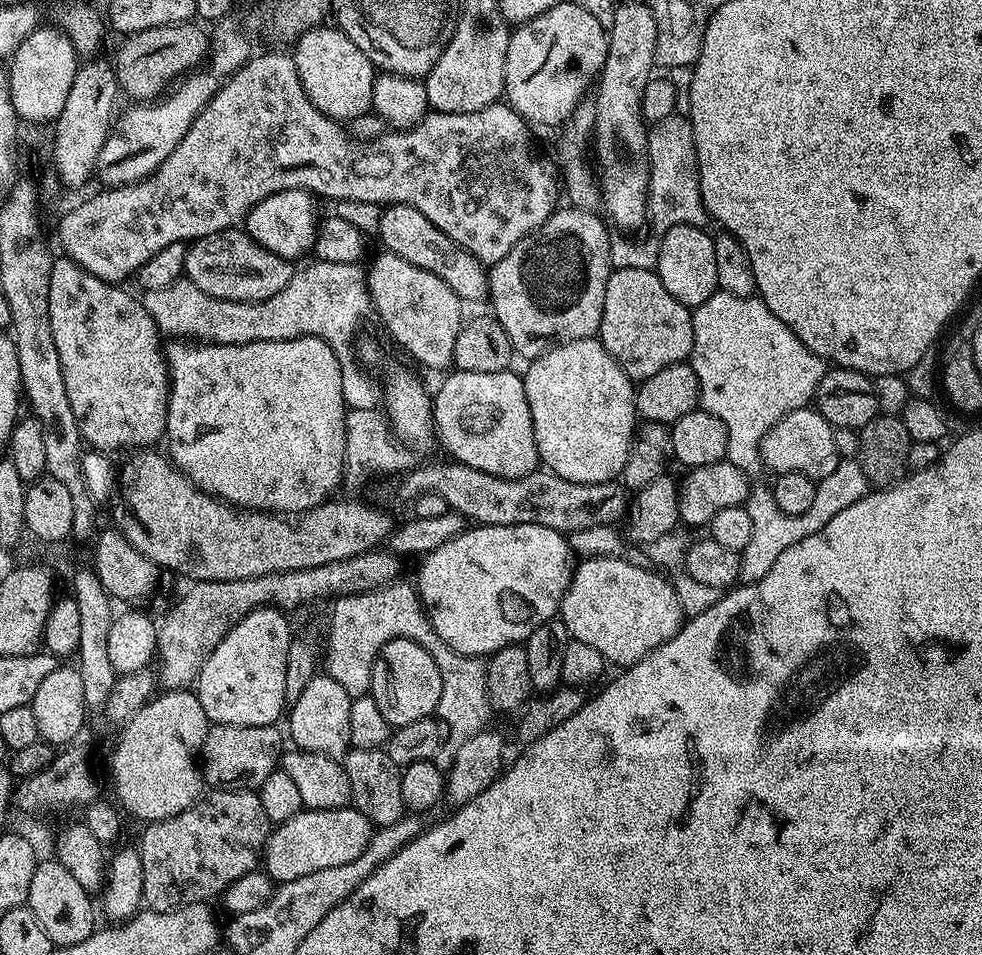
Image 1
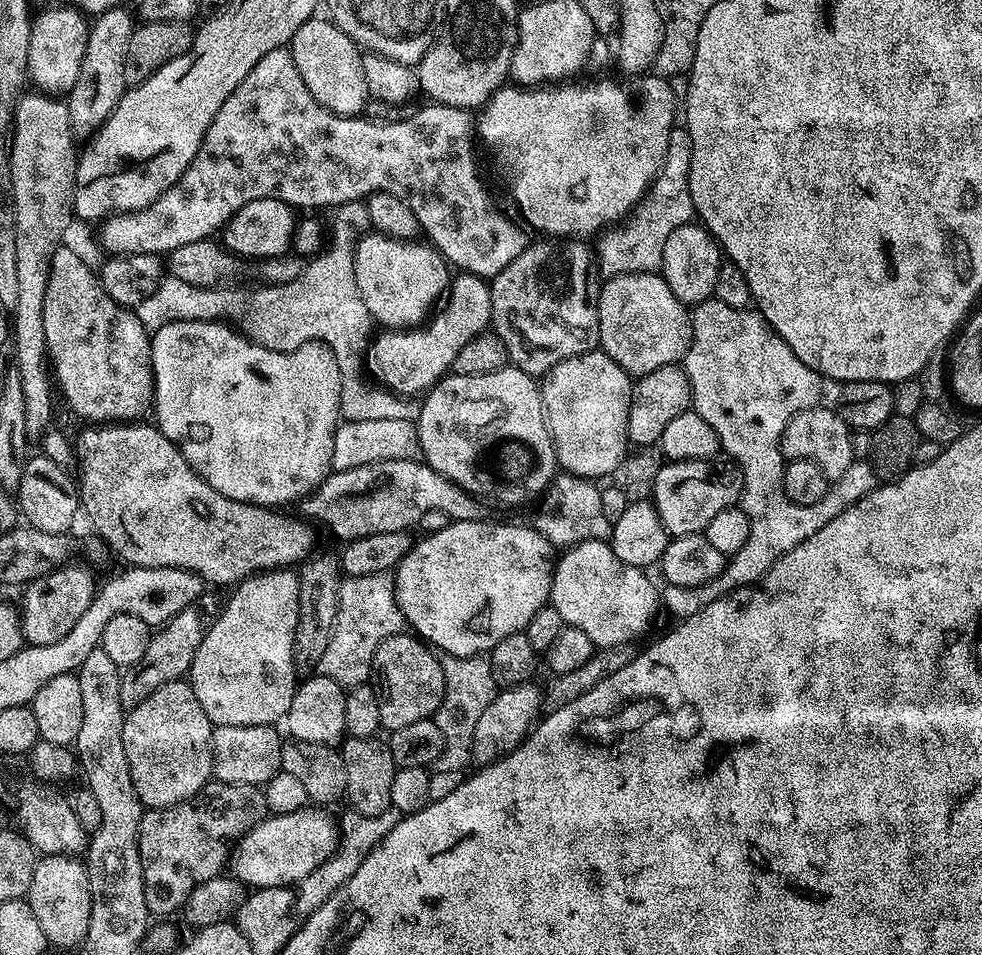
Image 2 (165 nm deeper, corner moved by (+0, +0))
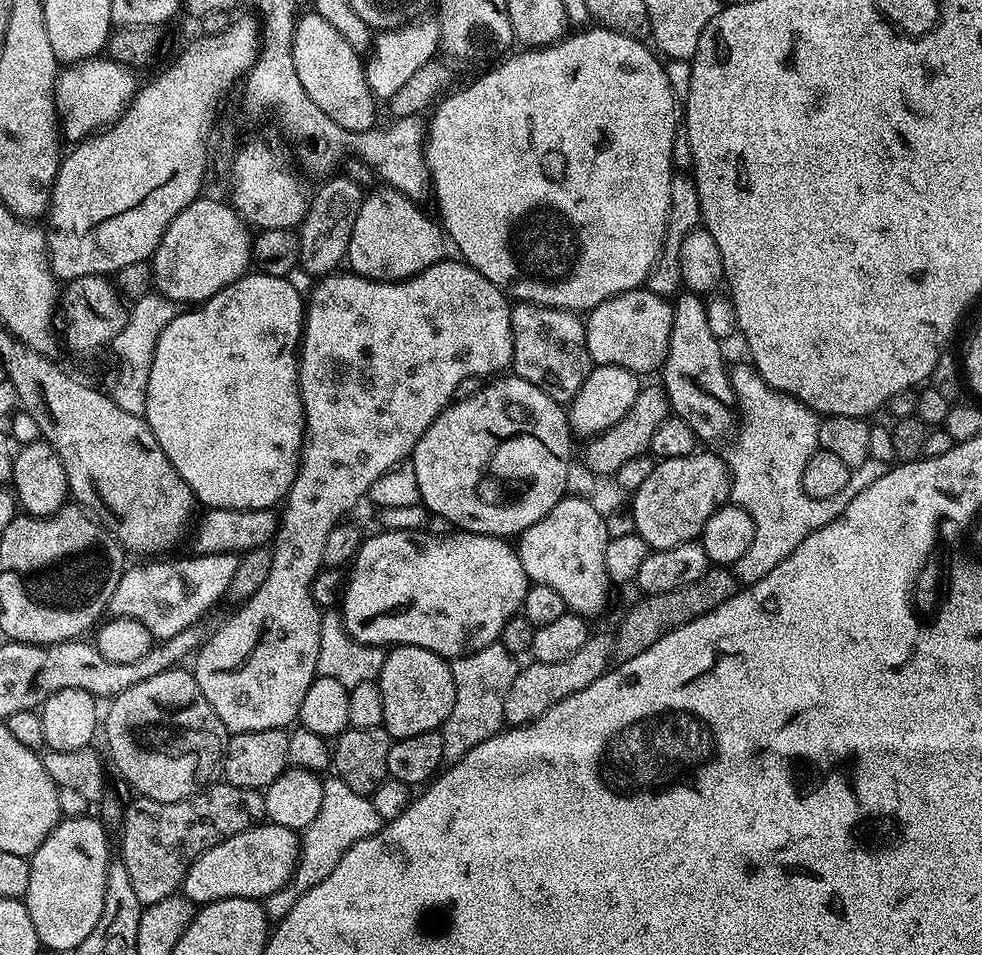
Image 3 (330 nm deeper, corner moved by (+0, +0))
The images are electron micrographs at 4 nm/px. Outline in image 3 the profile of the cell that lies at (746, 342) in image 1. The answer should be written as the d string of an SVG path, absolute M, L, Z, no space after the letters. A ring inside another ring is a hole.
M745 362L745 364L738 365L736 369L733 367L730 375L732 377L732 393L736 395L738 401L738 426L740 422L740 429L736 432L736 441L732 444L732 453L727 453L726 456L726 463L732 474L730 500L739 508L744 508L746 514L750 514L750 518L754 522L754 542L750 542L750 550L746 550L746 554L742 554L742 558L738 558L738 562L731 565L730 571L741 585L747 586L766 578L766 574L770 574L770 570L774 570L774 566L778 566L778 562L782 562L782 558L786 558L791 552L798 550L798 545L804 539L810 538L810 534L814 534L814 530L822 530L822 526L834 522L834 518L838 518L838 514L842 514L842 510L846 510L846 506L850 506L850 502L854 502L854 498L858 498L858 494L862 494L862 490L866 490L866 486L878 482L878 478L882 478L882 474L888 472L890 465L886 462L868 459L862 466L852 469L850 482L846 482L846 486L843 490L838 490L838 494L821 500L810 498L800 488L798 479L798 460L796 464L797 401L784 392L769 386L757 374L751 363Z

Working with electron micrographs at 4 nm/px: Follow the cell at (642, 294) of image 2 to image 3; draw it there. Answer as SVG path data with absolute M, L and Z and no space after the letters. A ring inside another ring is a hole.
M641 286L611 296L597 308L587 313L584 333L586 346L593 365L609 364L626 369L633 374L652 372L663 365L670 346L672 329L672 304L665 297Z

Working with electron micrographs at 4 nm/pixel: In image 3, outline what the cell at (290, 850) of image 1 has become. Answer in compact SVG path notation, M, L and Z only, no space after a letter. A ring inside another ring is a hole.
M261 822L242 830L218 846L207 848L190 866L182 885L183 895L193 904L203 906L231 896L263 901L288 883L300 860L300 841L297 829Z

